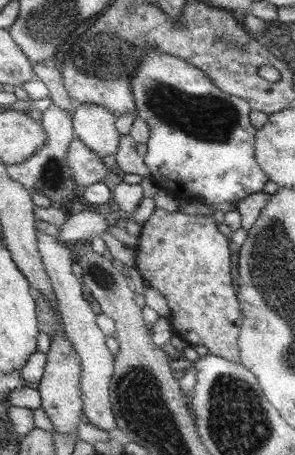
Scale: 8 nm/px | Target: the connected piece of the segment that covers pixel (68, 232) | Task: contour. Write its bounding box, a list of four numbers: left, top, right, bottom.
[57,211,109,246]

